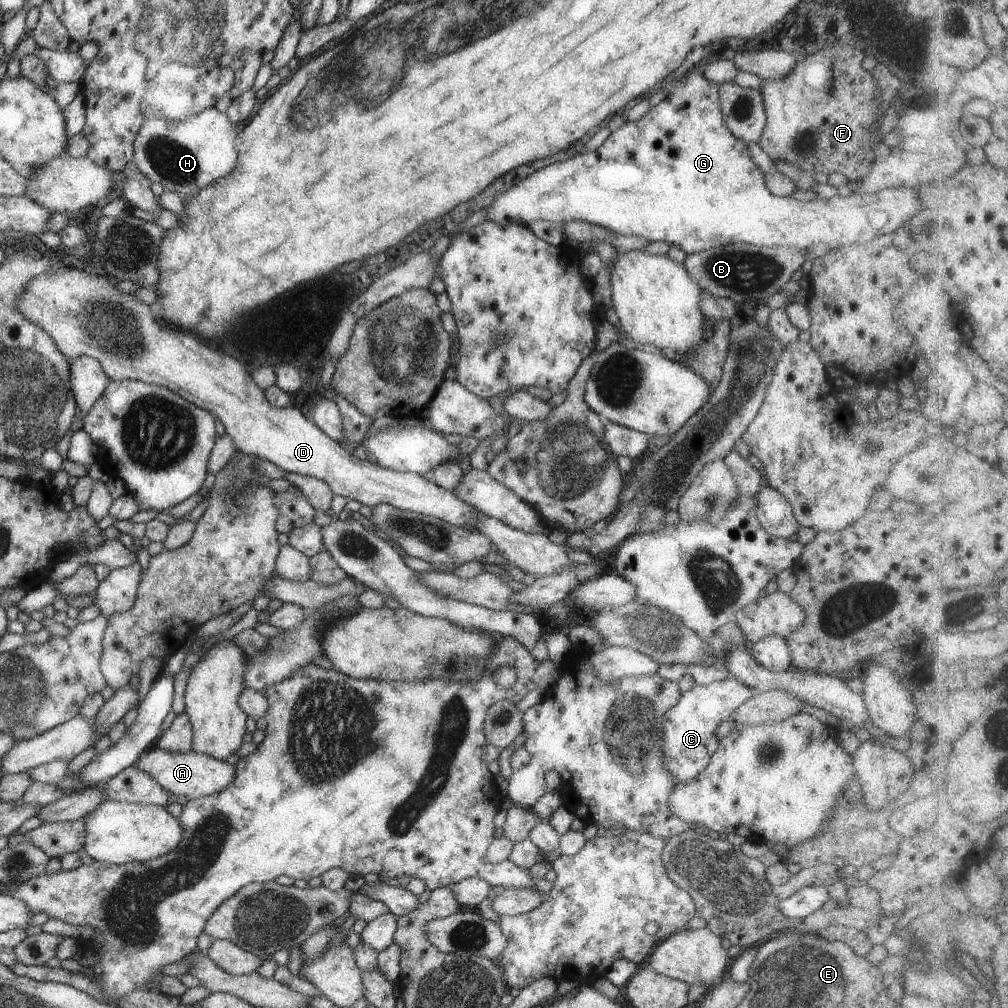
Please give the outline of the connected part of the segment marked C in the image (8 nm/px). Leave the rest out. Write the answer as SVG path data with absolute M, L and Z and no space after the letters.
M728 676L707 685L696 684L692 690L681 694L680 700L666 712L664 720L666 756L670 760L672 774L676 774L678 782L694 780L702 770L706 770L714 752L718 750L718 725L727 720L736 708L740 708L746 700L758 693L756 689L748 688L744 683Z

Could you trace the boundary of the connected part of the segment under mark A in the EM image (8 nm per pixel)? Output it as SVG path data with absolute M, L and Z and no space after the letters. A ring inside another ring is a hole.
M156 748L150 752L144 751L133 765L136 770L150 774L164 790L189 800L208 794L218 794L236 778L235 764L226 764L223 760L192 750L174 753Z

